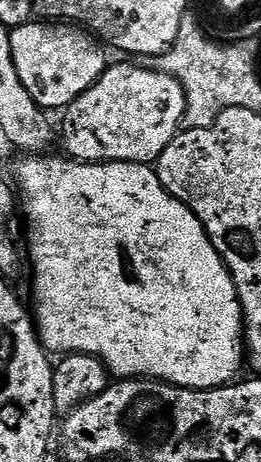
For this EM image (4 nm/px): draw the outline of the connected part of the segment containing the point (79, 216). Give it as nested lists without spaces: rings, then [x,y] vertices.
[[[25,154],[20,157],[21,161],[17,164],[17,180],[16,187],[19,189],[20,197],[23,199],[23,212],[29,218],[29,260],[33,263],[33,274],[35,276],[35,284],[37,290],[33,298],[33,308],[31,304],[31,316],[35,321],[35,331],[37,339],[41,341],[42,348],[46,353],[61,352],[57,354],[87,354],[99,358],[105,363],[109,369],[109,375],[113,378],[121,380],[136,380],[144,378],[147,380],[160,380],[166,384],[174,384],[180,388],[192,388],[200,390],[202,388],[223,388],[226,384],[234,383],[238,379],[237,371],[240,370],[241,364],[243,368],[243,337],[245,335],[245,316],[241,313],[241,300],[237,296],[237,287],[233,281],[233,275],[229,272],[229,267],[225,265],[225,259],[222,258],[215,250],[215,246],[211,242],[211,238],[207,234],[207,230],[199,222],[199,218],[194,214],[187,204],[179,202],[169,191],[163,186],[163,182],[159,182],[156,171],[147,164],[132,164],[131,162],[82,162],[70,158],[68,155],[49,156],[50,154]]]

